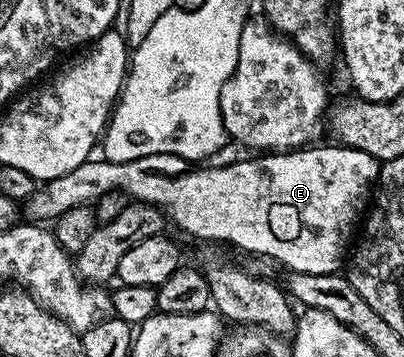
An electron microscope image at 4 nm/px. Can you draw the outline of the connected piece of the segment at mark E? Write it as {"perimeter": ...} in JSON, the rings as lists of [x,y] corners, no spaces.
{"perimeter":[[[314,144],[303,147],[299,150],[270,152],[261,156],[256,156],[254,160],[242,160],[230,166],[208,166],[205,170],[188,170],[190,166],[189,159],[179,158],[173,154],[151,154],[150,156],[142,156],[138,160],[130,160],[129,162],[109,162],[107,160],[89,160],[83,162],[78,168],[74,168],[74,172],[66,172],[66,176],[58,176],[54,180],[43,183],[37,189],[36,193],[27,199],[28,214],[33,223],[48,224],[55,220],[58,216],[62,216],[62,212],[66,212],[75,206],[92,206],[102,196],[113,192],[119,192],[129,199],[137,202],[145,202],[151,206],[158,207],[165,219],[169,223],[172,222],[180,230],[185,230],[188,234],[193,234],[196,238],[209,238],[212,242],[230,242],[232,245],[246,250],[251,255],[268,255],[274,258],[279,265],[284,268],[290,268],[289,271],[297,274],[324,275],[337,273],[344,264],[344,255],[342,256],[353,232],[354,228],[361,221],[360,214],[366,204],[366,200],[370,198],[371,192],[379,179],[381,163],[376,158],[370,156],[369,153],[362,152],[361,149],[352,149],[349,146],[341,146],[339,144],[331,144],[332,146],[320,146]]]}

